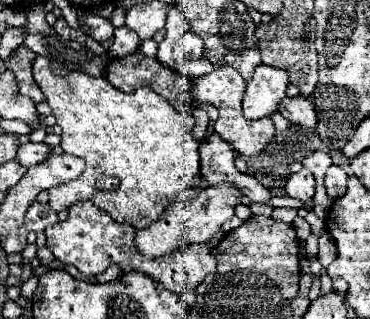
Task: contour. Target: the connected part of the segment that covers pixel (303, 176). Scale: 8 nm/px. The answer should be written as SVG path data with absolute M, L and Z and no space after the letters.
M302 168L300 172L292 174L288 180L286 180L286 194L290 198L296 198L296 200L312 200L314 198L314 188L316 188L316 182L314 182L314 176L310 174L310 170Z

